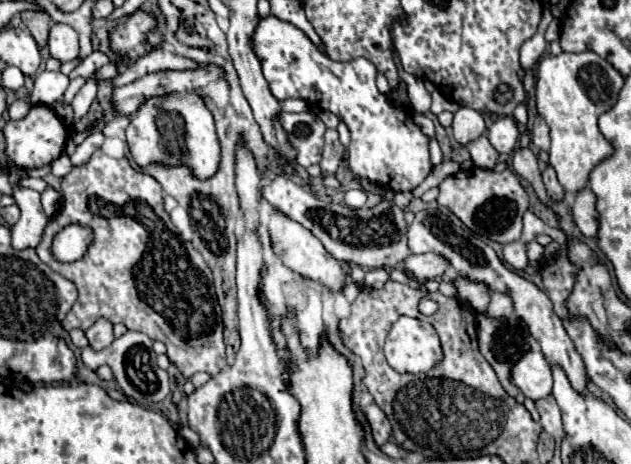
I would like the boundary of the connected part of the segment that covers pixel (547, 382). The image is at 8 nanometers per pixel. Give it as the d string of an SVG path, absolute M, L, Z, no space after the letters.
M527 351L525 358L513 366L513 384L531 400L549 396L553 388L553 374L545 354L541 351Z

